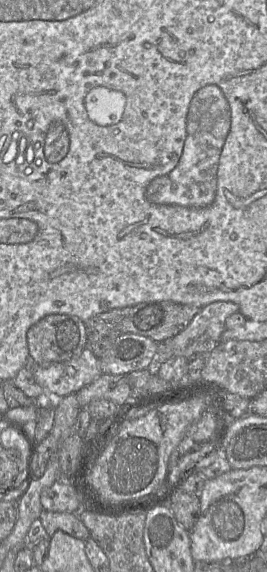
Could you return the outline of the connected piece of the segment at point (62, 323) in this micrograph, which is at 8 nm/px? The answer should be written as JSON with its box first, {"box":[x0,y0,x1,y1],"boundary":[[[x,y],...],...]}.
{"box":[27,314,87,366],"boundary":[[[67,314],[48,315],[27,332],[30,362],[48,366],[78,357],[87,344],[83,320]]]}

